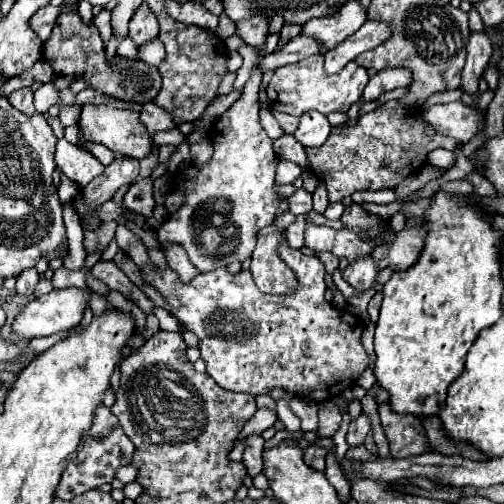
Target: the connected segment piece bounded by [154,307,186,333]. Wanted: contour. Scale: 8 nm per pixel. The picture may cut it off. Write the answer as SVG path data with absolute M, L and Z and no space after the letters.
M156 307L154 309L154 315L160 319L160 329L164 329L164 331L178 331L178 333L184 333L186 331L186 327L182 327L178 323L178 319L174 315L170 315L166 309Z

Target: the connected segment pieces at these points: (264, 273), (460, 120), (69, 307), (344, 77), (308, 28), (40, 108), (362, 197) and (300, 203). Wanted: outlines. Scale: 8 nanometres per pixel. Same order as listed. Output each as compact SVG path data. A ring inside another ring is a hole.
M268 225L258 233L258 243L252 253L250 273L258 289L264 293L284 295L296 287L292 269L284 265L284 261L276 253L280 243L286 243L286 229L278 225Z
M462 101L430 105L424 109L424 117L438 133L454 137L458 143L466 143L474 137L480 131L480 121L484 121L482 111L476 113L476 109L466 107Z
M76 287L54 289L44 297L32 299L30 303L26 303L20 309L20 313L16 315L16 319L12 323L12 333L18 339L34 339L34 337L46 337L46 335L54 335L60 331L68 331L82 321L86 305L88 305L88 293L86 291L76 289Z
M312 55L306 57L304 61L284 65L274 71L272 81L268 85L268 99L272 109L288 115L302 117L308 111L320 111L324 115L332 111L348 111L354 101L360 99L366 83L368 83L368 71L354 61L350 61L338 75L326 75L324 73L324 57L322 55Z
M348 1L340 13L332 17L318 17L302 25L302 35L316 37L320 41L320 53L334 49L338 43L342 43L348 35L360 29L366 21L366 9L360 7L358 1Z
M52 83L43 84L34 92L34 106L36 111L45 113L51 105L58 104L58 91Z
M383 189L380 191L360 191L351 195L352 201L355 203L375 203L390 204L395 202L397 195L391 189Z
M298 189L294 195L288 199L290 203L290 213L294 215L308 215L312 211L312 195L306 189Z

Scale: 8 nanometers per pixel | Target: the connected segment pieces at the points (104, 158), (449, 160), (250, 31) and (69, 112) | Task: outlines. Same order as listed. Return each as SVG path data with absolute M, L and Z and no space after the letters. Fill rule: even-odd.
M90 143L90 145L86 145L86 149L88 149L100 163L104 163L104 165L110 165L110 163L114 161L114 153L112 153L108 147L104 147L104 145L94 145L94 143Z
M432 151L428 155L428 163L434 165L434 167L440 167L440 169L452 169L454 167L454 153L452 151Z
M260 15L238 21L236 23L236 35L242 37L248 45L262 47L264 41L266 41L266 35L268 35L268 21Z
M74 105L62 107L58 117L60 117L60 123L62 123L64 127L68 127L68 125L76 125L76 123L78 123L78 117L80 117L80 107L74 107Z

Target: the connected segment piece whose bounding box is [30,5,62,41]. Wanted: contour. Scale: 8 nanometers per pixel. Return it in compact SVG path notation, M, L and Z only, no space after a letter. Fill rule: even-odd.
M46 5L44 9L38 9L34 15L32 15L32 21L30 21L30 25L32 25L32 29L34 29L34 33L42 39L42 41L46 41L48 37L50 37L50 31L52 31L52 25L54 25L54 21L56 21L56 17L60 15L60 7L52 7L52 5Z

